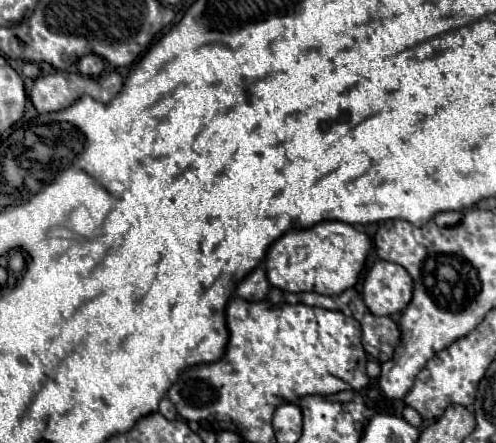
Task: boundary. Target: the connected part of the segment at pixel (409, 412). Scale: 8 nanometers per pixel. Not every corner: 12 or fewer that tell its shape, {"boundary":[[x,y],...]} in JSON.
{"boundary":[[406,407],[402,411],[410,425],[422,427],[422,417],[414,407]]}

